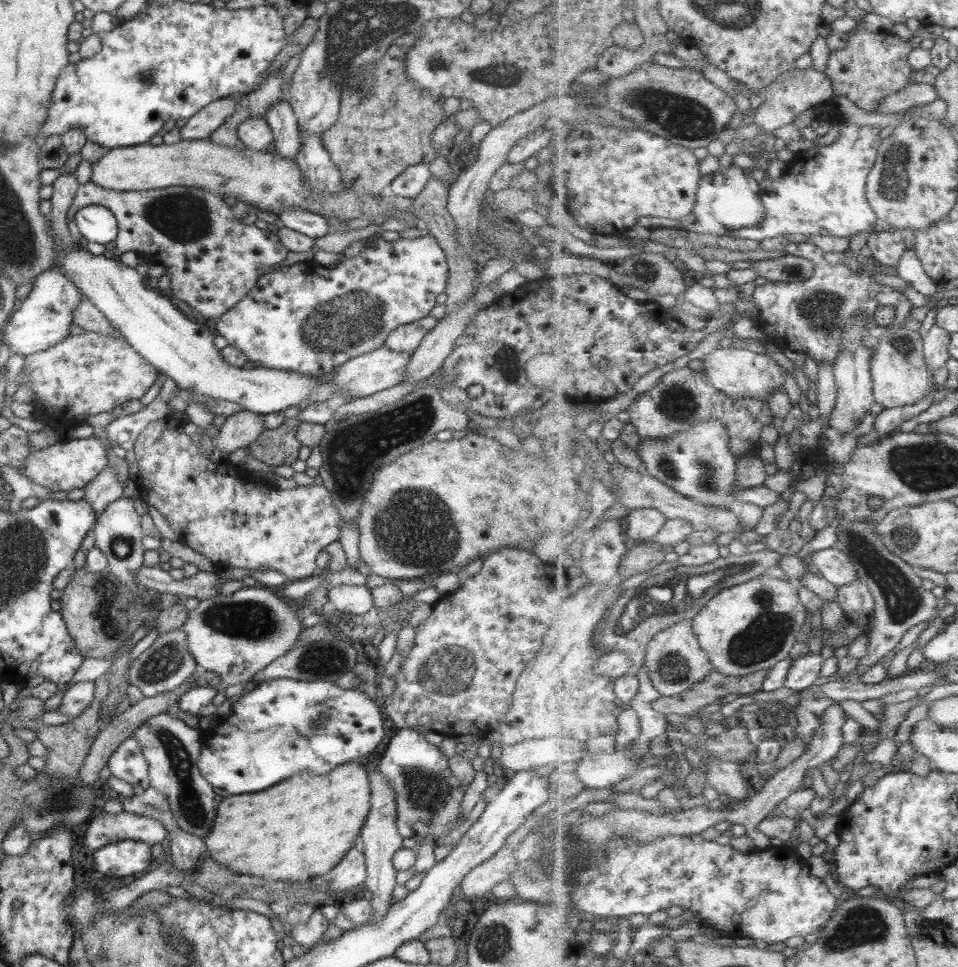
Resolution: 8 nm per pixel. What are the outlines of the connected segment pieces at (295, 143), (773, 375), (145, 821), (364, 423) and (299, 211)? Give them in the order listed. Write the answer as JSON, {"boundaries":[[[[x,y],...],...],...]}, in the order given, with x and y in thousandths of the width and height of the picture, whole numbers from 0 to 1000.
{"boundaries":[[[[295,101],[284,108],[272,123],[279,127],[279,131],[285,141],[283,152],[291,162],[308,166],[310,156],[314,154],[314,145],[310,139],[308,120],[303,108]]],[[[754,355],[734,369],[734,387],[738,389],[748,403],[760,407],[763,412],[787,412],[802,414],[810,401],[817,400],[817,381],[801,365],[790,365],[772,359]]],[[[125,839],[123,842],[96,842],[88,860],[88,875],[96,881],[113,871],[140,869],[154,873],[166,873],[172,867],[173,858],[159,846]]],[[[452,388],[448,389],[442,394],[437,394],[436,400],[416,412],[414,417],[404,418],[389,426],[364,430],[364,432],[360,432],[350,440],[348,445],[339,446],[337,453],[332,457],[336,479],[331,487],[336,495],[336,502],[344,507],[344,514],[349,525],[354,531],[355,539],[362,539],[372,546],[370,538],[374,533],[379,512],[387,501],[389,489],[397,482],[408,478],[418,469],[423,469],[435,463],[443,457],[454,454],[454,449],[458,445],[490,445],[492,436],[489,434],[485,425],[471,420],[459,411],[452,399],[455,392]]],[[[302,213],[302,215],[293,218],[289,224],[297,236],[326,247],[339,244],[343,240],[343,234],[339,225],[325,221],[316,215],[312,215],[312,213],[310,215]]]]}

